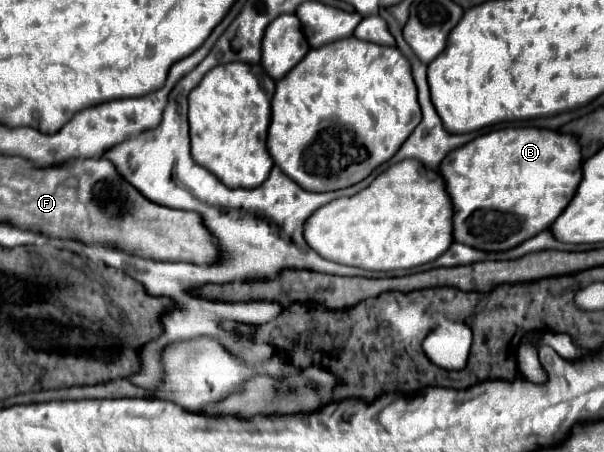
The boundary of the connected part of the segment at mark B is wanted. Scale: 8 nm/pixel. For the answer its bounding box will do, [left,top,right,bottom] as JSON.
[439,128,581,252]

